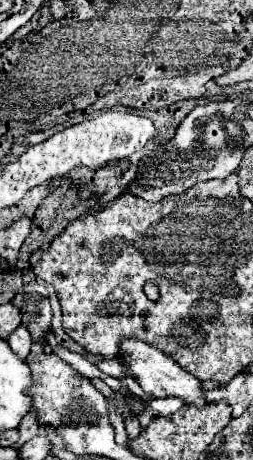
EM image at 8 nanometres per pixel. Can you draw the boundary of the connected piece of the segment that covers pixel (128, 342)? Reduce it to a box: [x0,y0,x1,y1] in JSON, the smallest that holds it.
[119,339,203,407]

